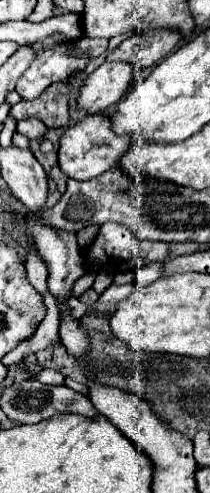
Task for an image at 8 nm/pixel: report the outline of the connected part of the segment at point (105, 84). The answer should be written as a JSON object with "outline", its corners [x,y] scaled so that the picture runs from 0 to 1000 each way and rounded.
{"outline":[[[495,126],[390,166],[362,215],[410,231],[486,231],[590,195],[638,150],[648,142],[610,138],[610,130]]]}

